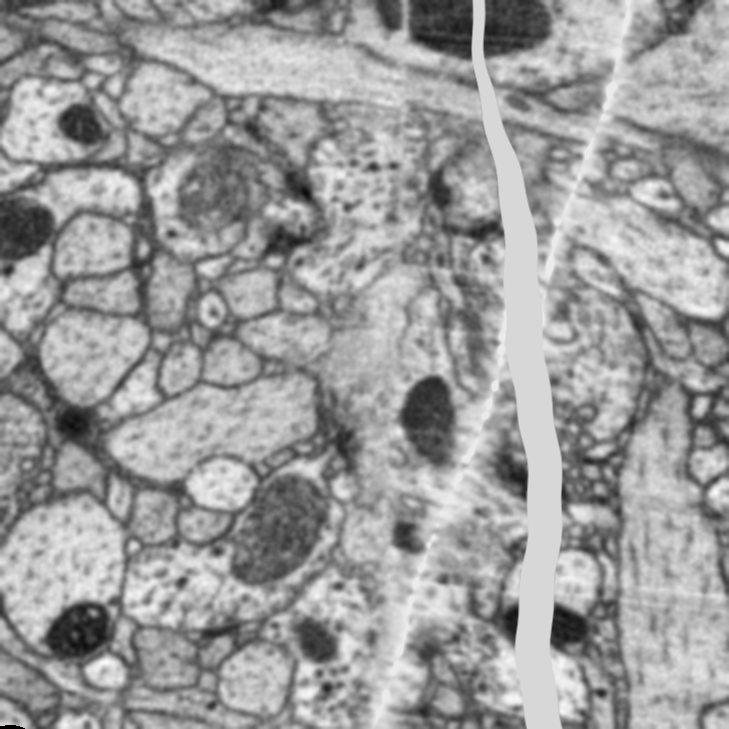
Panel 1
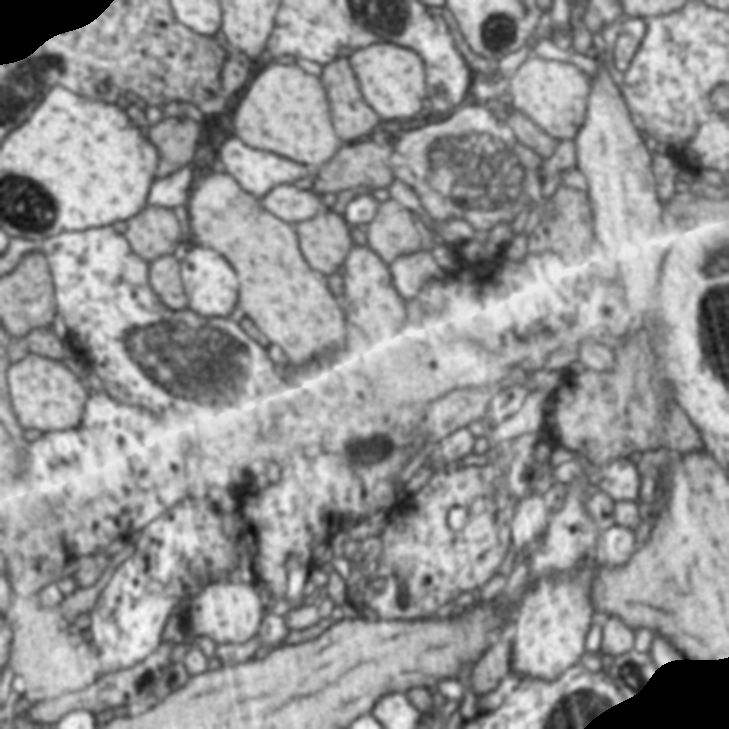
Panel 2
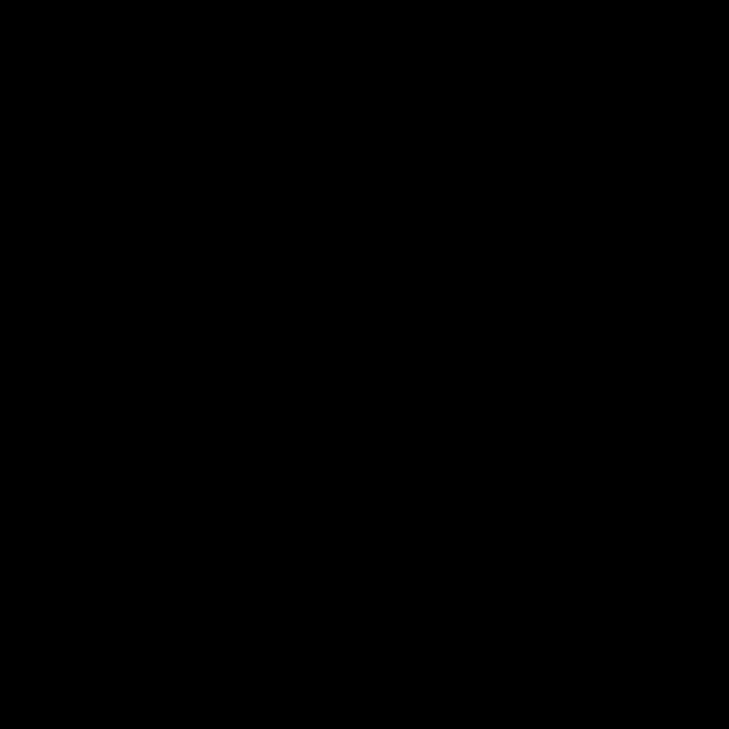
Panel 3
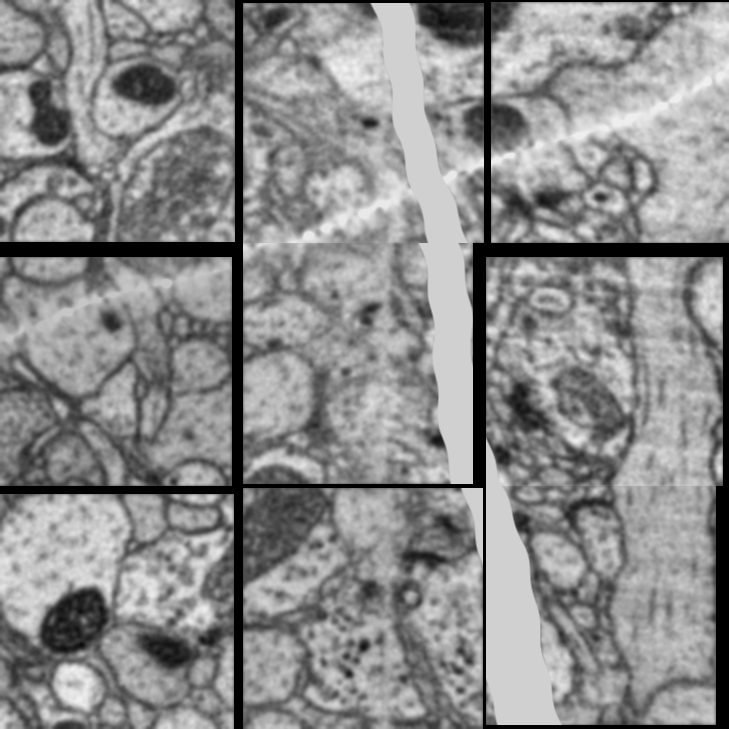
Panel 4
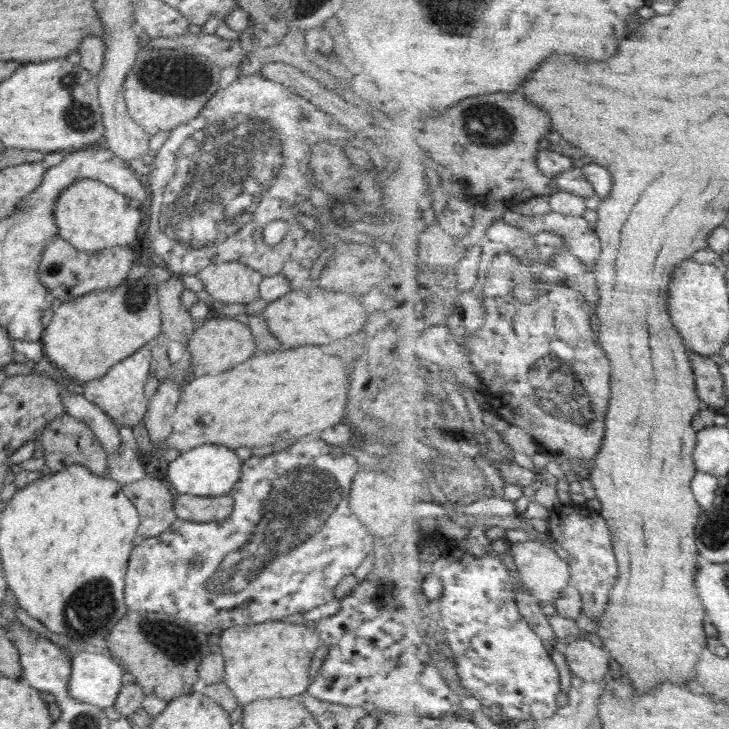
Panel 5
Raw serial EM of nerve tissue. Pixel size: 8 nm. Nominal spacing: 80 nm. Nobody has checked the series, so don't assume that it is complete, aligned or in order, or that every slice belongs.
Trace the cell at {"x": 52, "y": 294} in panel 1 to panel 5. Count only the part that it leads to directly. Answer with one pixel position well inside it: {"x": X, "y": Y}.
{"x": 3, "y": 260}

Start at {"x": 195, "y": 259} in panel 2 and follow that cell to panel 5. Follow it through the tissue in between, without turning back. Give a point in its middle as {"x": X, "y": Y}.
{"x": 208, "y": 471}

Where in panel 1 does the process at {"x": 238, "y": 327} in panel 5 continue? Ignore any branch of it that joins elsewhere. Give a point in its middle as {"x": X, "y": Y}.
{"x": 225, "y": 363}

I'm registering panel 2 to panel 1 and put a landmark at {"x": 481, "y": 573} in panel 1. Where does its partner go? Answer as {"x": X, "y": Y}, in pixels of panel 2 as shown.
{"x": 219, "y": 562}

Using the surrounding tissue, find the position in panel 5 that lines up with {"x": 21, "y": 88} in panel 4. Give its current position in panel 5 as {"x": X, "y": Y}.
{"x": 55, "y": 81}

